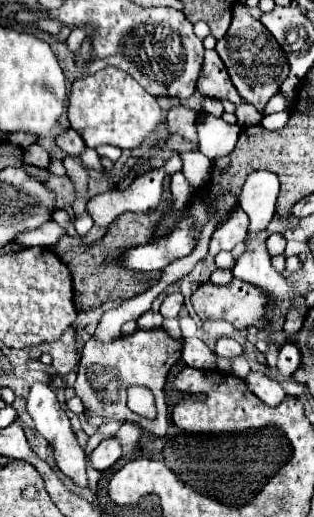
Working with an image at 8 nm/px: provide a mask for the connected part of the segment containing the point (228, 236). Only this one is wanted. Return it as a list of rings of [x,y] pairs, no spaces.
[[[235,209],[235,213],[229,217],[229,221],[223,223],[219,229],[215,229],[215,233],[211,237],[209,253],[205,257],[205,269],[201,271],[199,285],[205,285],[209,281],[211,265],[213,265],[213,259],[215,259],[215,255],[219,251],[231,251],[237,243],[245,241],[245,237],[247,237],[247,225],[249,225],[249,219],[243,213],[243,209]]]

